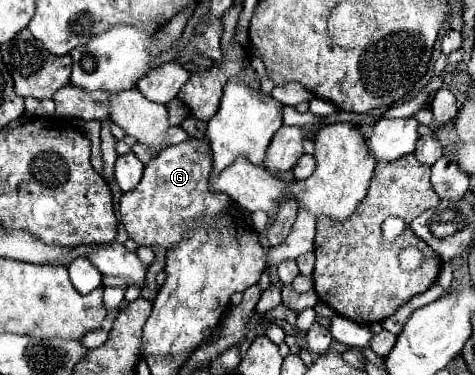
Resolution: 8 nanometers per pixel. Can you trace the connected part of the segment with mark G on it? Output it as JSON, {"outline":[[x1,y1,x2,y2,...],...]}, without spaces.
{"outline":[[187,140,177,146,167,146,153,158,143,172,139,186,121,196,119,212,123,226,141,246,175,246,195,222,211,218,229,206,229,196,209,190,211,158,207,154,207,140]]}

